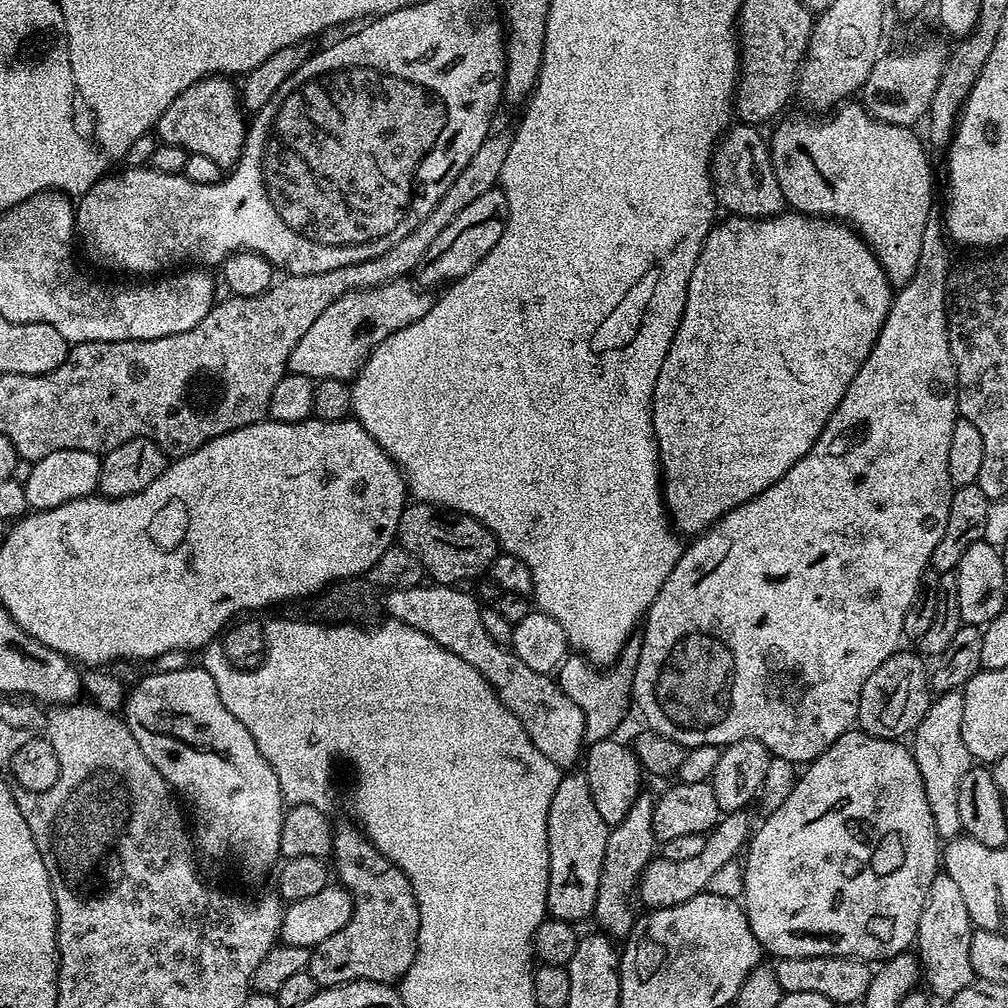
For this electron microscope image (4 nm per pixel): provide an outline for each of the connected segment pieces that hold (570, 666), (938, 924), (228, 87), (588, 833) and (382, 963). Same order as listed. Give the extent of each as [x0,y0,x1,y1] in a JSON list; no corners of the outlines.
[[556,634,643,745],[914,870,974,1002],[155,74,246,170],[547,771,610,922],[306,822,419,988]]

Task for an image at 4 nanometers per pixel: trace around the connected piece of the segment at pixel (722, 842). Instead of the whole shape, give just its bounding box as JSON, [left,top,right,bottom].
[638,810,750,909]

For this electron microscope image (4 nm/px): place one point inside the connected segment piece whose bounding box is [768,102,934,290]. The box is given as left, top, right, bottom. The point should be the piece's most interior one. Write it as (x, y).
(875, 177)

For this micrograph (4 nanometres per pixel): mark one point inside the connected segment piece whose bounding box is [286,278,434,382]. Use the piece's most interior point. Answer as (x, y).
(335, 348)

